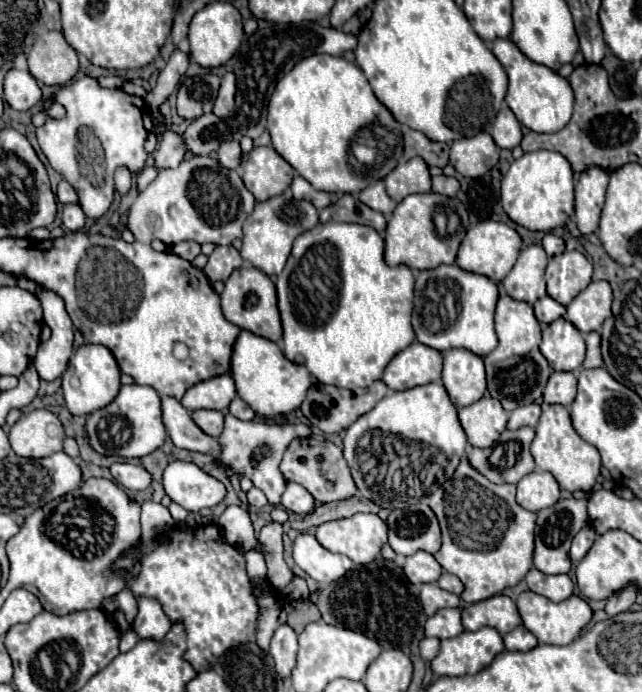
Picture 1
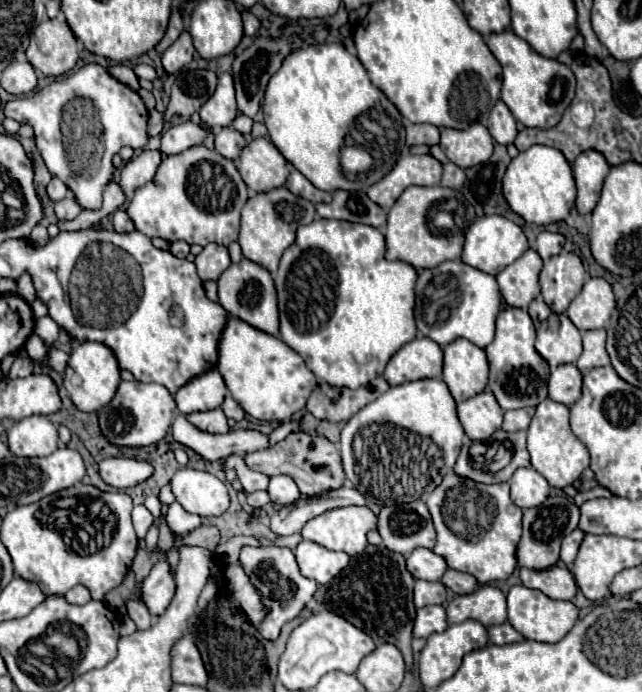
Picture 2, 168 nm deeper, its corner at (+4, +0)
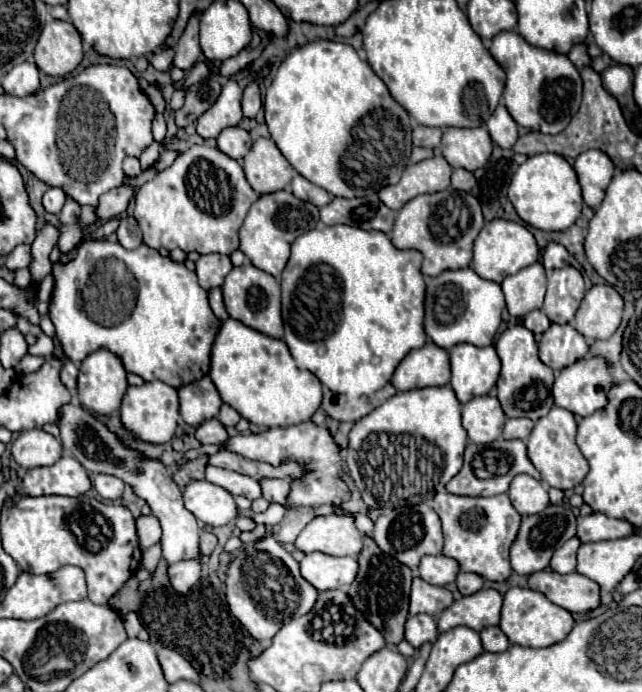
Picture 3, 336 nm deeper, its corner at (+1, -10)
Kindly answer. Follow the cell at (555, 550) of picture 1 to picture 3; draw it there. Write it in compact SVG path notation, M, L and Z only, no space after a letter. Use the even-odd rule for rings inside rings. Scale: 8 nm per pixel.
M549 505L543 513L537 515L525 515L521 529L517 533L517 539L511 547L511 567L519 575L531 575L535 571L543 571L549 567L549 559L553 557L553 551L557 545L569 541L577 535L577 517L571 507L567 505Z

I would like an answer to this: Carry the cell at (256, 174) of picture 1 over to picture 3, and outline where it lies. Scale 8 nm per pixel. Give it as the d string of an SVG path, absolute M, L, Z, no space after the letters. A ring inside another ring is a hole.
M263 137L257 139L251 151L243 157L243 171L249 185L259 195L285 189L293 177L293 167L283 153L271 139Z

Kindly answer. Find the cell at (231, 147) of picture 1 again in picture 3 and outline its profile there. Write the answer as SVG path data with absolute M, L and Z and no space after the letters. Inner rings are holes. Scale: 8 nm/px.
M227 127L217 137L217 147L235 161L241 161L247 155L251 145L253 145L253 141L251 141L249 133L241 127Z

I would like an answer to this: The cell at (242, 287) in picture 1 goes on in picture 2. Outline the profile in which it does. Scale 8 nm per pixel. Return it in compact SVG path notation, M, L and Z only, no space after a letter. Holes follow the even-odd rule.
M242 259L240 263L232 263L218 279L218 297L220 305L226 309L228 315L238 317L256 329L262 329L264 333L278 335L278 305L276 305L276 289L274 281L270 277L268 269L262 269L262 265Z

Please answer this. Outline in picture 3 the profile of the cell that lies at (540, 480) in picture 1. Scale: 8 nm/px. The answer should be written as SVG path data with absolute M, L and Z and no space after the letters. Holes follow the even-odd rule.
M517 475L509 487L509 499L521 515L541 513L549 505L547 487L531 475Z

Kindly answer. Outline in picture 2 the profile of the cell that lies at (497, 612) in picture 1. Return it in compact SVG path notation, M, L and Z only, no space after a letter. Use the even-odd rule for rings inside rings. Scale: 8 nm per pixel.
M480 585L472 593L456 595L446 607L448 623L476 619L484 627L506 621L506 595L492 585Z

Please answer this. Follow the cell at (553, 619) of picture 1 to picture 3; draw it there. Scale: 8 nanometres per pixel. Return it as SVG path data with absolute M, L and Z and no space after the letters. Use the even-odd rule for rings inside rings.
M513 587L503 597L503 611L501 611L499 627L509 637L511 643L517 643L523 647L549 647L553 643L561 643L561 639L565 639L565 635L569 635L573 625L575 625L575 621L573 621L571 613L553 605L539 591Z

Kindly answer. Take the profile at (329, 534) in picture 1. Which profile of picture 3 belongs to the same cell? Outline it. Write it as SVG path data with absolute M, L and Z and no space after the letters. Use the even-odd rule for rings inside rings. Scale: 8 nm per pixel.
M353 515L315 517L297 537L295 547L303 553L321 551L335 557L357 557L363 547L363 537L355 527Z

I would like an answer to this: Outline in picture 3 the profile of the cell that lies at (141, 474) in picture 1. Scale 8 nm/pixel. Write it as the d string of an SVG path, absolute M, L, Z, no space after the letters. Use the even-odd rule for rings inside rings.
M95 475L93 479L93 487L97 489L97 493L103 497L103 499L119 499L123 495L123 489L125 489L125 483L113 475Z

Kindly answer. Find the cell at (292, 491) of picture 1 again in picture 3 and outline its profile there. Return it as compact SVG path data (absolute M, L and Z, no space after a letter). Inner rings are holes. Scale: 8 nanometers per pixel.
M261 479L259 483L261 483L261 489L263 489L263 497L269 503L287 505L289 491L291 491L291 481L289 479Z

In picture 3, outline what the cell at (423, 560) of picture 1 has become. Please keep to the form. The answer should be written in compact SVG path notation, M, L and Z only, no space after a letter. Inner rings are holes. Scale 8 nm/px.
M427 555L421 559L421 565L419 565L419 577L425 579L427 583L433 583L433 585L449 585L455 581L459 573L459 565L455 559L451 557L445 557L445 555Z

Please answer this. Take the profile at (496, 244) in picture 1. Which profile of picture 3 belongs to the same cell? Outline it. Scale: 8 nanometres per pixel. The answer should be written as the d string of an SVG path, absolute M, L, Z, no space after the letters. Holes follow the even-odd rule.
M495 219L487 223L475 239L471 269L487 281L501 283L507 275L515 275L519 269L535 263L537 259L539 259L539 247L527 227L505 219Z

